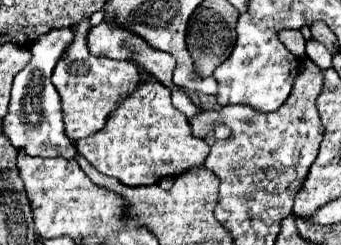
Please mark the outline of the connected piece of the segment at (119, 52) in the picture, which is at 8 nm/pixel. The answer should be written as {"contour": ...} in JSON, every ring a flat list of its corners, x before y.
{"contour":[[103,20,89,32,87,42,93,54,133,62,141,70,155,76,155,80,159,80,163,86,167,86,165,82,171,82,175,70,175,58,167,52,159,52,147,46,143,38,131,34,127,28,109,26,109,22]]}

